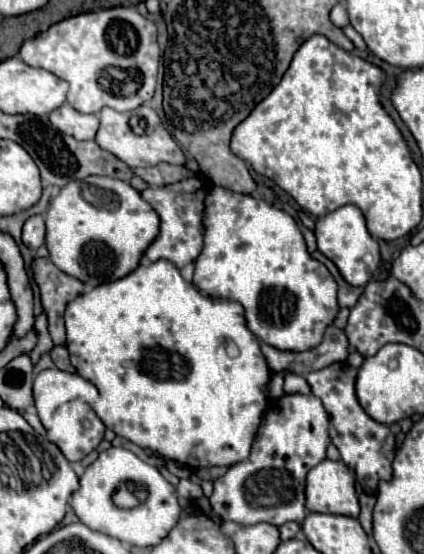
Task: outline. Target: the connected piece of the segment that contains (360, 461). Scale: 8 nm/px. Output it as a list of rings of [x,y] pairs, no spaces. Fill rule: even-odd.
[[[332,363],[326,369],[312,371],[306,375],[306,381],[316,397],[326,407],[328,419],[330,419],[330,439],[336,445],[336,449],[342,455],[342,461],[356,471],[356,477],[362,485],[362,489],[370,495],[376,493],[378,481],[390,479],[392,473],[392,459],[394,459],[394,435],[388,429],[388,425],[382,425],[368,417],[364,409],[360,407],[354,391],[354,381],[356,381],[356,369],[348,363]]]

